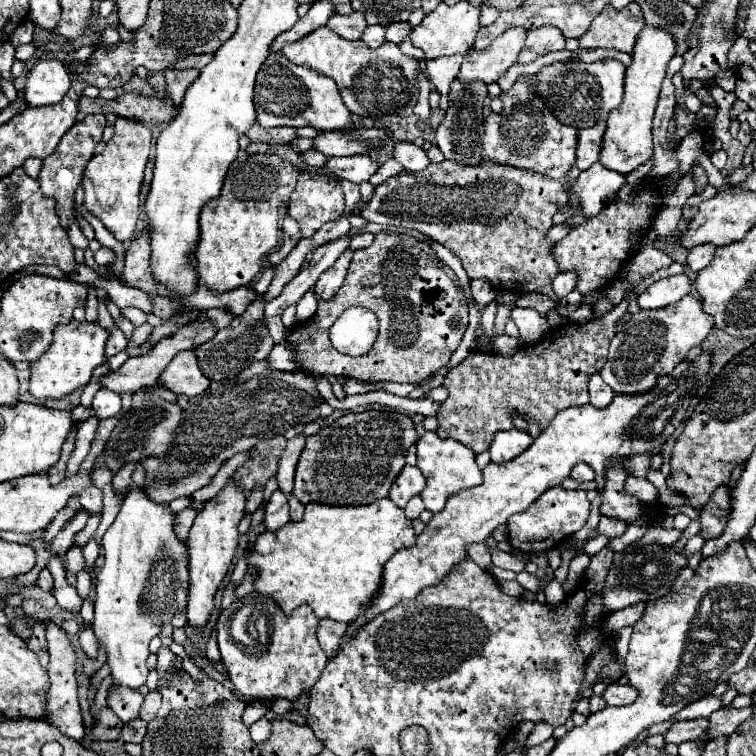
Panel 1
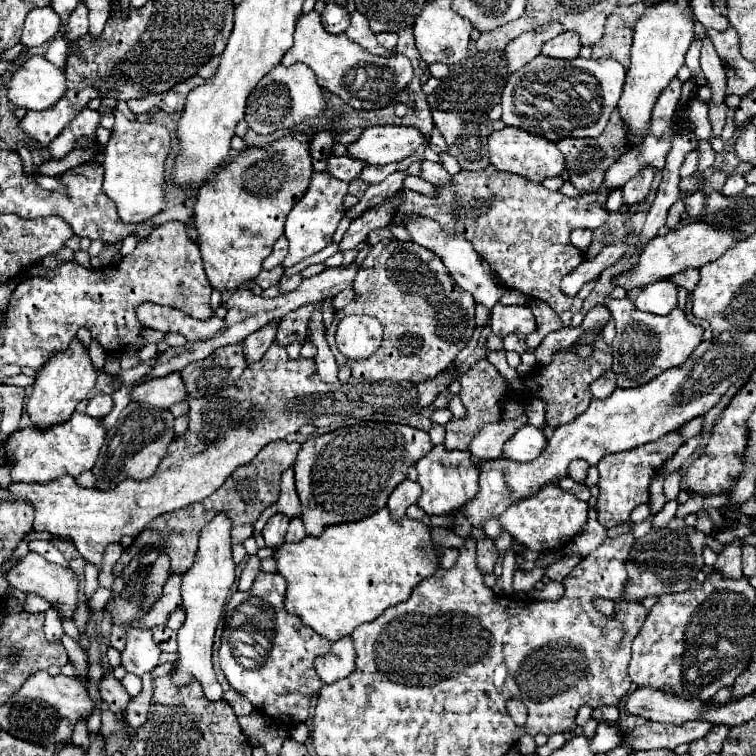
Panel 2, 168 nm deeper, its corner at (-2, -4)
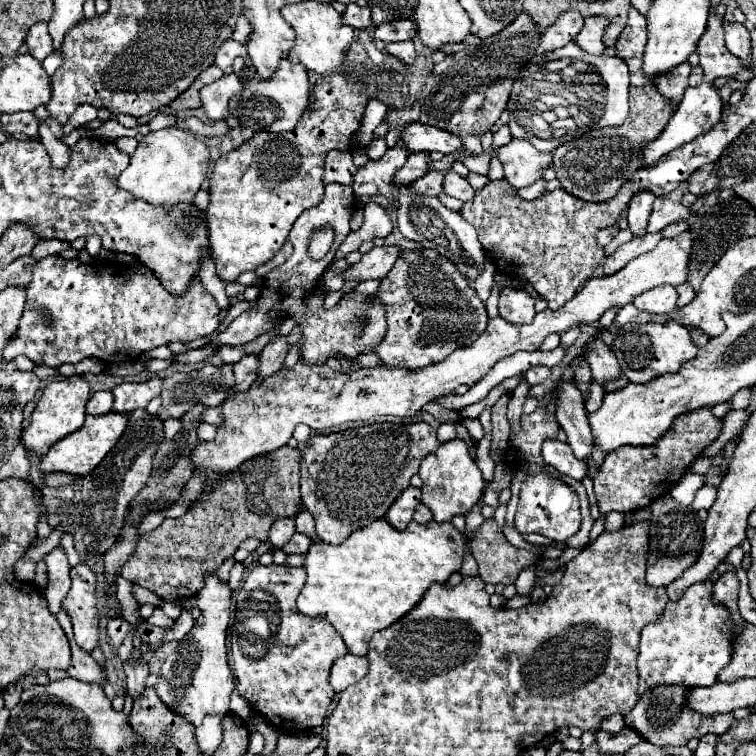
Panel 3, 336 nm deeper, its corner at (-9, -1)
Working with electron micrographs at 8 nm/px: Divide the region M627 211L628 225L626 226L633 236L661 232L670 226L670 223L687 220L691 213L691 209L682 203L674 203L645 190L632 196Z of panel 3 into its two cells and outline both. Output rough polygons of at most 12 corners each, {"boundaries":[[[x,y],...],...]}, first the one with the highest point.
{"boundaries":[[[645,190],[632,196],[626,226],[633,236],[647,233],[657,196]],[[657,197],[647,233],[661,232],[670,223],[687,220],[691,209]]]}

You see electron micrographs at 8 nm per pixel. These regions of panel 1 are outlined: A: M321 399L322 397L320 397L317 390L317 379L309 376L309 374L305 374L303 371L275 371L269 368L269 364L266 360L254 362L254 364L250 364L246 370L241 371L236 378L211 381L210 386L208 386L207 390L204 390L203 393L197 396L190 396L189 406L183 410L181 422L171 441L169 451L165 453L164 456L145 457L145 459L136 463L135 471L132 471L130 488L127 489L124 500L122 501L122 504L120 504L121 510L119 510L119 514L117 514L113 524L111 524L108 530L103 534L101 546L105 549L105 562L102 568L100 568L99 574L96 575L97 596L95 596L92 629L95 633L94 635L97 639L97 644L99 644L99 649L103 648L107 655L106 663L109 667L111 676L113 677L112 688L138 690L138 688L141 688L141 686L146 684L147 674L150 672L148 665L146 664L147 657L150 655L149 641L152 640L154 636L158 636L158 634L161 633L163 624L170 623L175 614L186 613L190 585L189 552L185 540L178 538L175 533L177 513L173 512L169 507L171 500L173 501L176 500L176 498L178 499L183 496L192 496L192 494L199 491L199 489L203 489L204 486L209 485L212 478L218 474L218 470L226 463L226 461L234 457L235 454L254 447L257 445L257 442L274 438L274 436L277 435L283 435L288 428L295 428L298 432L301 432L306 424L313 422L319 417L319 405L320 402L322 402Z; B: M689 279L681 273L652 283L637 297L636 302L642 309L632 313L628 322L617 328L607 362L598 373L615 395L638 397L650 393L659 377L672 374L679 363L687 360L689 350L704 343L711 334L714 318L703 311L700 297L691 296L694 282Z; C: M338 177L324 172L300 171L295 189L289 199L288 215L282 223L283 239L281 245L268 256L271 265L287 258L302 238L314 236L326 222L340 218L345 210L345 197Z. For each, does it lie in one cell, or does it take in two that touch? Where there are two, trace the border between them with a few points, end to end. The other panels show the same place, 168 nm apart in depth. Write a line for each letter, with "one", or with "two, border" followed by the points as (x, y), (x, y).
A: two, border (142, 460), (142, 466), (145, 470), (146, 493), (156, 501), (168, 503)
B: two, border (690, 293), (664, 307), (642, 309)
C: two, border (287, 215), (290, 215), (298, 223), (300, 233), (304, 237)

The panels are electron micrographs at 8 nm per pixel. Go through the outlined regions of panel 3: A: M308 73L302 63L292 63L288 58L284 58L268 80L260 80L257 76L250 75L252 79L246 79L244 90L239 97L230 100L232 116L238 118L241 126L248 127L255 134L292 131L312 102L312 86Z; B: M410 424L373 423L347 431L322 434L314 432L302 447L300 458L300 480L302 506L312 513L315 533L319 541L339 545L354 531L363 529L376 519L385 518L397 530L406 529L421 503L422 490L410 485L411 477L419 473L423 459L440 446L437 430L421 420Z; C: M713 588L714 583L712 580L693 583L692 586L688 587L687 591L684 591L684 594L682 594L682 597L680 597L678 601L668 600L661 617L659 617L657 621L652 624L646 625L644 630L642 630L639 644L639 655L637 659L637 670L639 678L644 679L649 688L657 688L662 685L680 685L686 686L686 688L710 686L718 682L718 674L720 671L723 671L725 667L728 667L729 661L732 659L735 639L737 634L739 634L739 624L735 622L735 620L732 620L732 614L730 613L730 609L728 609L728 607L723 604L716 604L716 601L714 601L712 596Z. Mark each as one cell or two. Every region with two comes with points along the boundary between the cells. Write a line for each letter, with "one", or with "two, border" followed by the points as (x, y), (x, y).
A: one
B: two, border (409, 484), (391, 503), (384, 515), (385, 517)
C: one

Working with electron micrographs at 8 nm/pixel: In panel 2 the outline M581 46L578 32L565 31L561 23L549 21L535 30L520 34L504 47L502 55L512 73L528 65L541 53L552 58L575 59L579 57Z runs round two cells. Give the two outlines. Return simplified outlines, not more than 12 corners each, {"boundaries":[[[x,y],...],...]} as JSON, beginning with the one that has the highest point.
{"boundaries":[[[549,21],[520,34],[504,47],[510,73],[542,53],[548,40],[563,33]],[[569,30],[548,40],[542,53],[552,58],[575,59],[579,33]]]}

